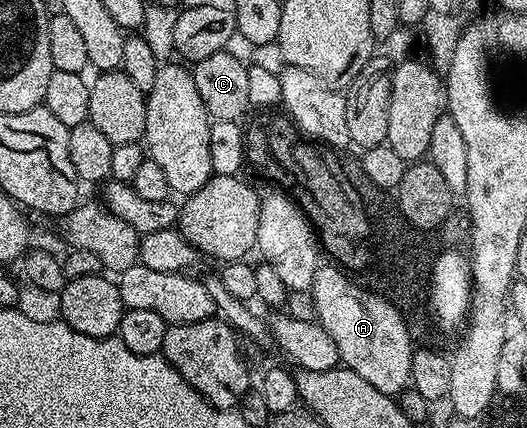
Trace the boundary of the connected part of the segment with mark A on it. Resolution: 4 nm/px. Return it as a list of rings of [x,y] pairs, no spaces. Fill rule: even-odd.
[[[321,266],[315,271],[315,277],[310,286],[312,302],[315,304],[317,323],[322,326],[333,338],[337,346],[337,354],[340,361],[346,367],[353,369],[365,378],[366,382],[381,390],[392,398],[398,397],[411,383],[411,332],[403,321],[403,316],[398,307],[391,301],[375,295],[373,292],[356,292],[345,274],[341,274],[335,266]]]

